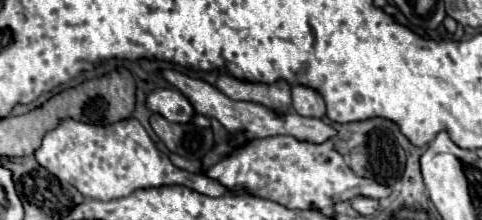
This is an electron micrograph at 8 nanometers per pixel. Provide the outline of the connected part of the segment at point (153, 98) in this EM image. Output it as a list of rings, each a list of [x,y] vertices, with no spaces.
[[[176,88],[154,90],[148,96],[148,108],[152,112],[162,114],[166,120],[178,122],[178,124],[188,124],[196,114],[196,110],[188,102],[188,98],[182,92],[178,92]]]

